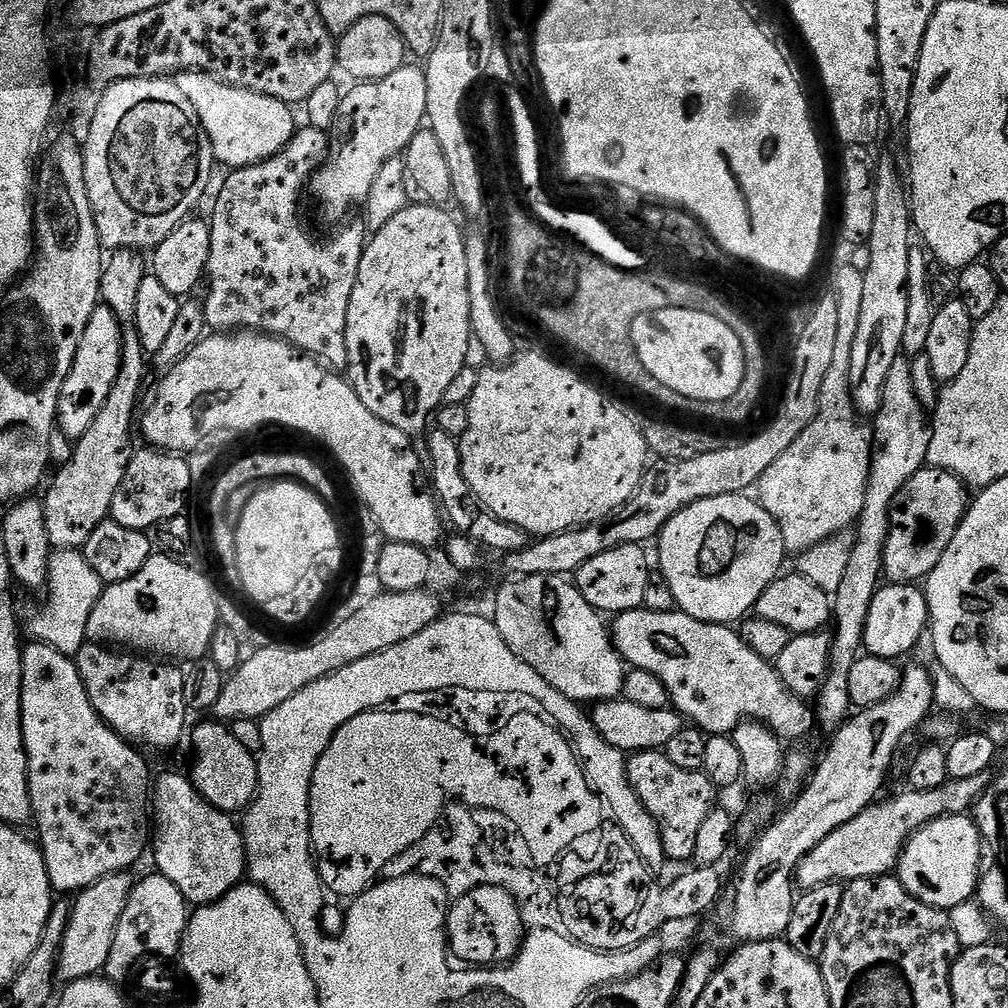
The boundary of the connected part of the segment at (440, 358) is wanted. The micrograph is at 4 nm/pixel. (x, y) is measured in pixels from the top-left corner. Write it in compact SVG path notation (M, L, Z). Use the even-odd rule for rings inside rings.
M429 202L409 203L402 210L402 214L394 214L382 230L378 230L365 243L364 253L360 259L360 265L356 271L354 282L354 294L350 294L350 310L346 314L346 354L348 355L348 366L346 379L352 388L362 398L362 406L374 414L374 418L382 418L382 422L390 422L398 430L406 435L415 437L416 428L424 424L424 420L431 421L437 408L444 404L444 395L450 382L454 382L458 370L462 370L469 363L468 343L473 343L472 323L470 322L470 290L468 289L468 271L466 270L466 246L464 245L465 233L460 233L456 220L443 207Z

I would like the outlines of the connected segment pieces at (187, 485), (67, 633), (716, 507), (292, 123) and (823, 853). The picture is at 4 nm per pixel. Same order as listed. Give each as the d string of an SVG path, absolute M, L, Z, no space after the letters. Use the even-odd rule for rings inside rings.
M144 446L141 452L133 451L126 474L122 474L122 486L114 494L110 519L118 522L118 526L126 526L126 530L147 532L158 522L181 515L192 487L192 471L183 455Z
M56 550L48 561L48 586L46 589L48 605L33 618L27 621L26 628L33 632L35 639L42 644L54 646L62 654L75 657L76 652L88 640L88 623L90 610L98 602L106 585L104 581L90 570L90 562L86 562L83 551Z
M726 494L694 502L661 530L658 572L670 586L679 611L702 622L735 625L755 609L762 590L781 575L786 559L782 530L759 499L750 497Z
M178 72L176 85L194 106L202 122L202 130L210 138L212 155L217 165L225 164L225 169L254 166L263 160L274 158L290 142L296 133L298 121L289 105L278 98L258 94L249 88L230 86L209 72Z
M987 775L961 780L949 780L934 790L904 790L901 796L892 796L871 804L858 818L838 826L806 858L796 865L794 884L807 890L819 884L865 880L871 876L887 876L900 863L904 845L918 829L943 816L963 816L975 805L990 783Z

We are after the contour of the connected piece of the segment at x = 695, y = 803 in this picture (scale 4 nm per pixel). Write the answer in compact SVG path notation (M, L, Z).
M660 750L631 753L626 760L626 773L628 785L660 828L665 857L669 861L691 861L698 829L706 814L710 814L718 804L718 790L714 782L710 782L702 771L691 772L674 766L674 762L670 762L670 758L666 758Z

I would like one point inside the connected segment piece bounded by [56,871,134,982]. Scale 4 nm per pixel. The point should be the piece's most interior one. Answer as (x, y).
(93, 922)

